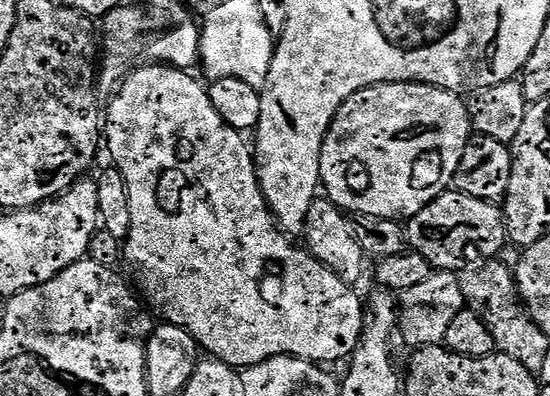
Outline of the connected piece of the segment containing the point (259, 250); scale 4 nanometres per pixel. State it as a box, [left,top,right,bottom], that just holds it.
[106,63,366,371]

